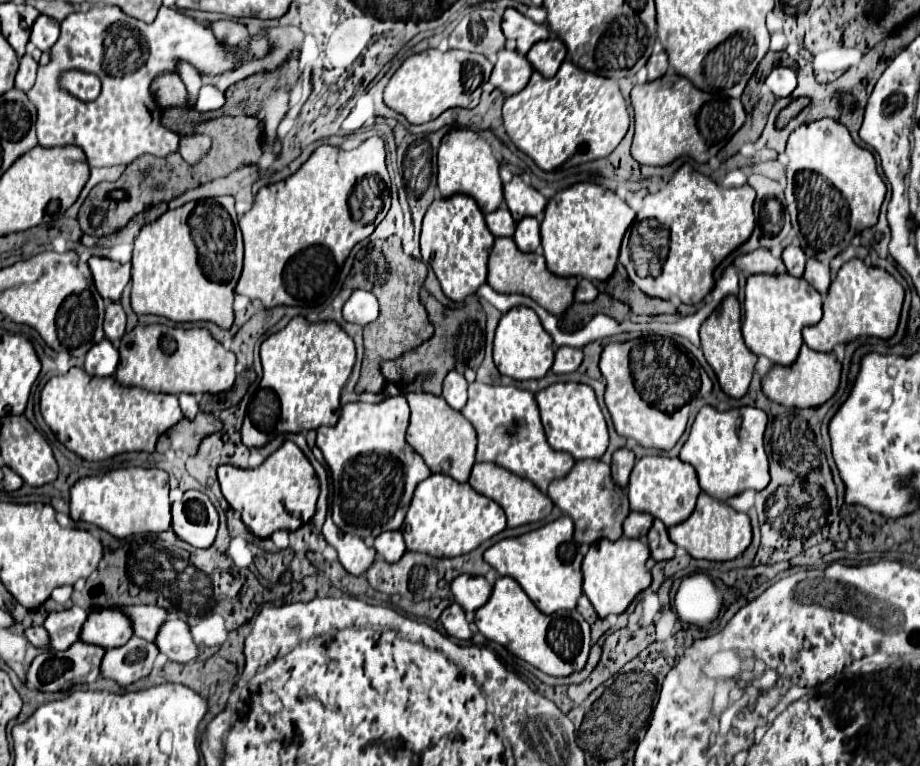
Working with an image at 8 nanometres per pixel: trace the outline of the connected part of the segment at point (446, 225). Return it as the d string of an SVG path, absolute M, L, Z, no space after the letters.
M455 194L449 198L435 198L427 208L421 230L421 256L431 264L443 294L455 302L475 294L475 290L487 278L487 258L495 236L487 230L485 216L477 202L467 194Z

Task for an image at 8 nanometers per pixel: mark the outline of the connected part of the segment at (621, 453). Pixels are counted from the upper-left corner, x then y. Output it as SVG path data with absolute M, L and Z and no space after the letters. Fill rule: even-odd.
M629 448L615 450L613 462L611 462L615 482L619 482L621 486L627 486L627 480L629 480L629 474L633 470L633 464L635 464L635 454Z

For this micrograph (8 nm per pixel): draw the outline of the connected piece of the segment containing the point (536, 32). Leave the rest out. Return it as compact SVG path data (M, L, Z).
M507 8L503 14L503 32L507 38L513 38L517 42L517 52L527 54L529 48L549 38L549 28L545 24L537 24L531 18L523 16L515 8Z

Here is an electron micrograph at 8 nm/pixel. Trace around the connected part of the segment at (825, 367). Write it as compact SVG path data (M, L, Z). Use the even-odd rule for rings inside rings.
M803 344L793 364L771 366L771 370L763 376L763 394L769 400L783 404L783 406L795 406L795 408L821 406L837 392L839 378L841 378L841 362L837 360L833 352L815 352L807 344Z

